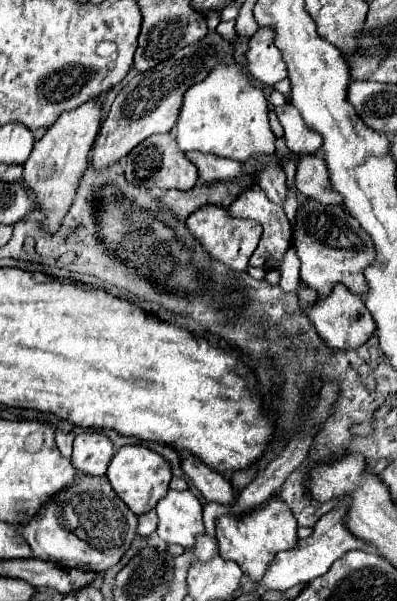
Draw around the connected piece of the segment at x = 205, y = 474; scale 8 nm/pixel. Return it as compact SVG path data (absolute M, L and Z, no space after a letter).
M184 455L182 469L192 479L194 487L204 495L207 503L230 505L234 501L234 489L230 481L224 475L208 469L198 457Z

